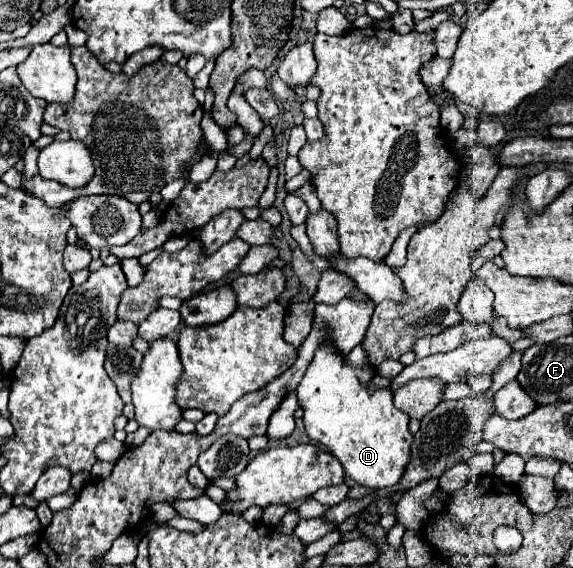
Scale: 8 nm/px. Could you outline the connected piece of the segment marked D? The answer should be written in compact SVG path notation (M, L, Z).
M323 341L319 349L315 351L295 393L297 393L299 407L303 409L305 433L309 435L309 439L325 445L339 459L347 477L351 477L353 481L369 489L379 489L379 487L393 487L395 483L399 483L411 457L409 447L413 443L413 435L409 433L409 427L407 427L409 415L393 405L393 395L387 387L373 385L371 381L373 377L375 377L373 367L349 365L347 359L339 355L329 341Z

